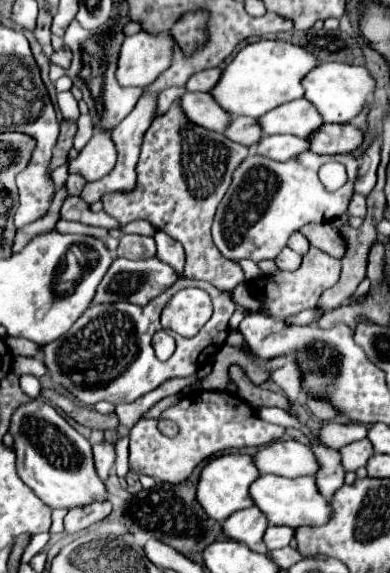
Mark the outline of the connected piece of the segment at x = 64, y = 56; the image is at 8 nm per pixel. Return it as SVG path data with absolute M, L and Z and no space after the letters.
M59 49L59 51L55 51L53 55L51 55L51 61L53 63L57 63L57 65L61 65L63 69L67 69L69 65L71 65L71 57L73 57L73 53L71 53L71 49Z

